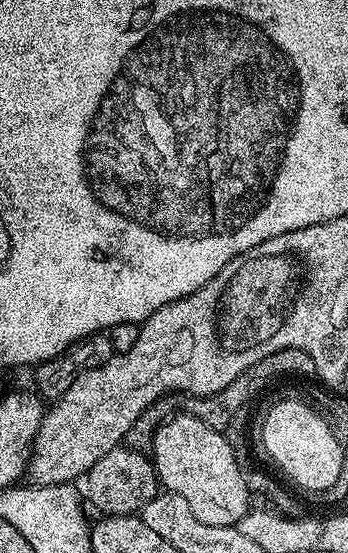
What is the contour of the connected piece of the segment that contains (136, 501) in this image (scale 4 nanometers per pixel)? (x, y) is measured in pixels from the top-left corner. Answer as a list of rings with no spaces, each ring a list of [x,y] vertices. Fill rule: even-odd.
[[[127,446],[110,450],[110,454],[102,454],[102,458],[90,466],[88,475],[83,477],[83,484],[82,492],[87,503],[92,503],[104,516],[137,515],[144,509],[146,502],[158,495],[158,479],[153,461],[141,449]]]

